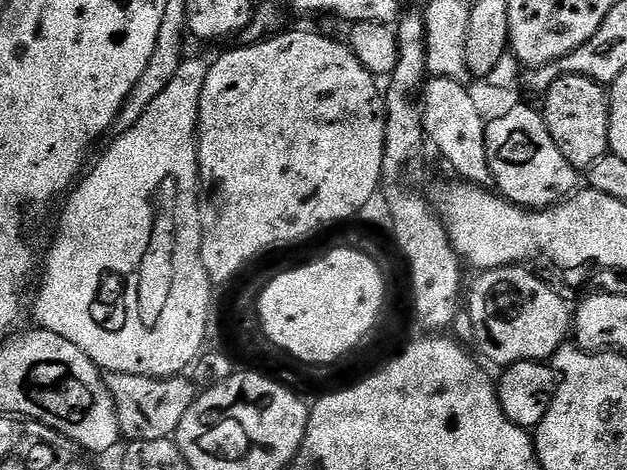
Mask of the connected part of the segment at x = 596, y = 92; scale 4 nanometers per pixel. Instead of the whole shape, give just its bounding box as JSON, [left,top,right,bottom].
[544,74,611,173]

